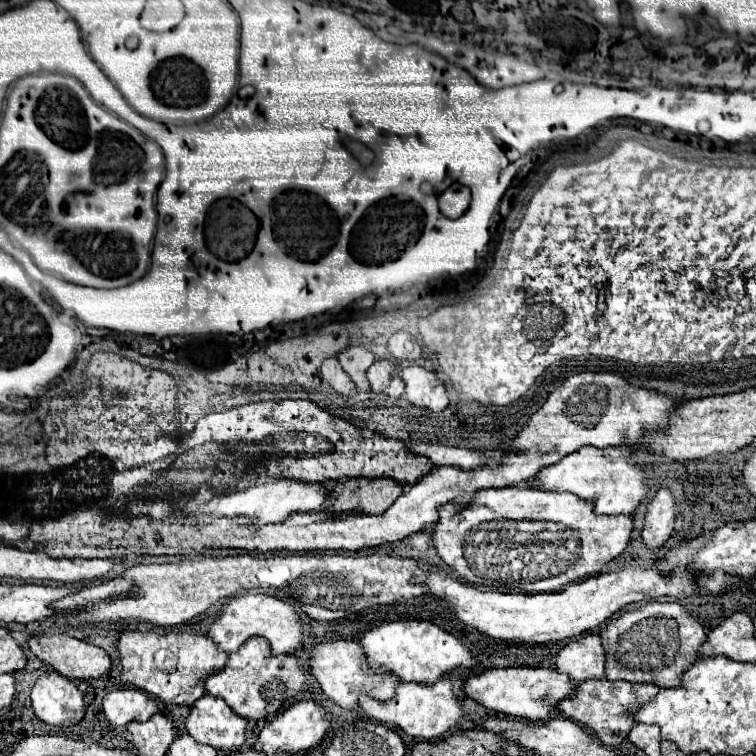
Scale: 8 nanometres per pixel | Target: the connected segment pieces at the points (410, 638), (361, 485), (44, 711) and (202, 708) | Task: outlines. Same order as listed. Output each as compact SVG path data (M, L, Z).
M401 619L393 623L383 623L379 627L365 631L359 643L363 645L371 671L381 675L391 673L399 677L399 681L403 683L409 683L409 681L433 683L455 667L473 667L473 657L469 649L451 633L445 633L441 627L429 621Z
M355 477L347 483L339 483L331 513L343 513L347 509L361 509L363 513L383 513L401 493L403 483L391 477Z
M55 671L39 677L31 691L31 701L37 719L43 723L75 725L85 717L81 691L71 679Z
M211 695L197 699L185 719L185 729L195 741L223 751L243 747L245 725L247 721L235 715L223 699Z

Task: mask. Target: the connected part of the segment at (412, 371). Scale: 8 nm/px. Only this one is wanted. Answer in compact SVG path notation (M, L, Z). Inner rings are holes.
M409 365L403 369L403 381L407 389L407 399L415 407L443 411L449 405L445 385L433 371L427 371L419 365Z

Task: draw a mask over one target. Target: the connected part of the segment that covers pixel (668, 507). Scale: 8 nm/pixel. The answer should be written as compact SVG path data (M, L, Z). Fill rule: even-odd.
M661 487L653 501L647 505L645 527L641 531L641 539L647 549L661 549L665 541L671 537L675 525L675 501L667 487Z

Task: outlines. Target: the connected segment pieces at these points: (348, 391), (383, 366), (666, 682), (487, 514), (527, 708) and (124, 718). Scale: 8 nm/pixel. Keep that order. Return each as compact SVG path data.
M333 357L333 359L327 359L321 367L321 373L325 377L325 381L341 395L345 397L353 397L357 393L355 389L355 383L349 379L349 375L343 371L343 367L339 365L339 361Z
M387 359L375 361L367 371L367 379L371 383L373 393L389 393L389 395L403 393L403 381L399 377L399 369L395 363Z
M649 601L639 609L625 611L619 617L607 621L599 635L607 659L605 679L655 683L661 689L669 689L681 685L683 671L687 671L699 657L697 651L707 637L707 629L679 603Z
M503 487L503 489L485 489L479 491L473 499L473 505L469 509L457 509L455 505L445 505L443 509L439 509L439 523L435 523L435 533L433 533L433 543L437 553L441 555L441 559L453 567L467 583L471 585L479 585L479 587L489 587L495 591L507 591L507 593L549 593L549 591L559 591L569 583L581 581L587 575L595 575L599 573L609 561L617 559L629 539L631 539L631 531L633 531L633 519L627 515L597 515L593 511L593 501L591 499L581 499L575 497L573 493L557 493L557 491L539 491L539 489L527 489L527 487Z
M503 667L503 669L485 669L481 675L471 675L463 683L463 693L503 715L527 719L527 721L545 721L555 711L559 699L567 699L569 693L575 689L575 683L555 671L555 669L541 669L541 667Z
M115 689L103 697L103 713L113 725L147 721L159 711L157 701L139 689Z

